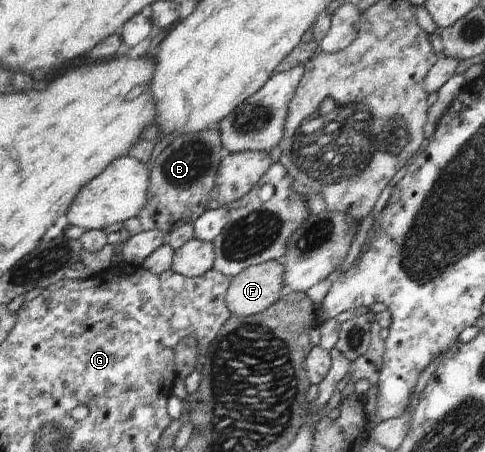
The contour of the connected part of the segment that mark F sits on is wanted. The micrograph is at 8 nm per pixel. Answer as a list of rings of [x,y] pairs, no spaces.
[[[277,260],[249,266],[231,278],[226,304],[232,315],[260,314],[284,296],[285,268]]]

